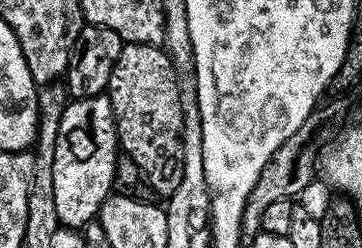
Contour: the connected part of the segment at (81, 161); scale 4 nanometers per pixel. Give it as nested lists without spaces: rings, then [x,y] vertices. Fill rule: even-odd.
[[[108,95],[82,100],[70,99],[59,122],[53,159],[55,214],[59,214],[59,225],[81,230],[98,219],[103,202],[114,191],[117,156],[119,157],[117,123]]]

